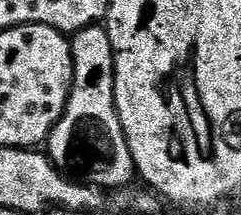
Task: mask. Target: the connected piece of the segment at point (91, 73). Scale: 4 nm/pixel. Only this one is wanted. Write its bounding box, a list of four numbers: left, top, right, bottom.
[45,24,137,191]

